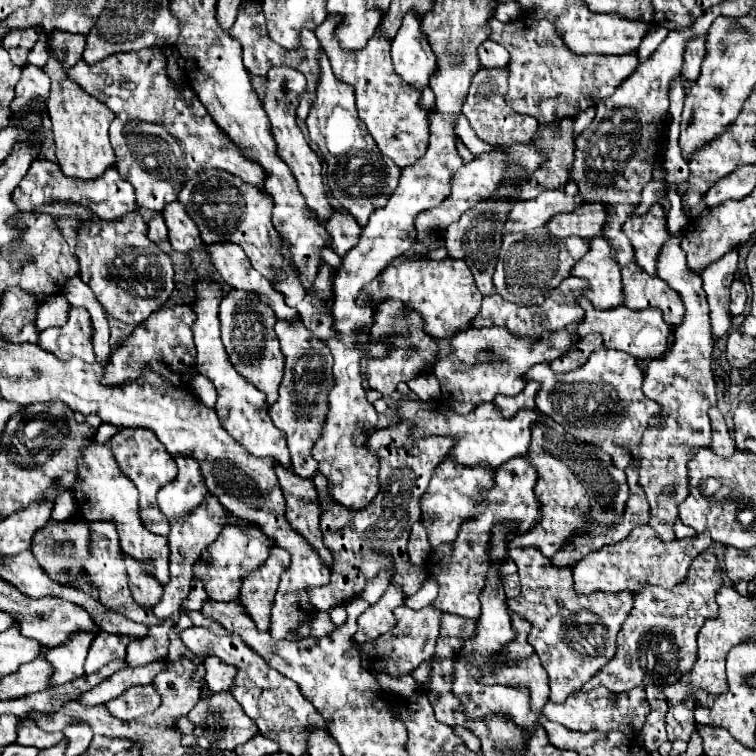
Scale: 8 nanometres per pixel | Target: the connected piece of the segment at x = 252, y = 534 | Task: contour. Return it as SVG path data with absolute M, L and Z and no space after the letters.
M226 526L222 530L222 536L208 548L210 552L210 572L208 576L202 578L204 582L204 588L208 592L208 596L212 600L226 600L226 602L232 602L238 598L240 594L240 586L242 586L242 580L254 570L254 568L260 568L266 558L270 556L270 550L272 550L274 542L258 528L258 526L252 526L250 530L242 530L240 526Z

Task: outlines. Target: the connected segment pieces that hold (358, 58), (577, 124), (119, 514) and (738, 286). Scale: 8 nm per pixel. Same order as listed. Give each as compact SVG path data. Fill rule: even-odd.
M328 16L314 30L314 34L318 36L322 48L326 50L334 74L342 82L348 82L350 86L354 86L360 120L368 126L368 132L378 144L380 152L390 160L394 160L400 168L406 168L426 152L428 134L430 134L428 132L430 120L426 120L428 108L422 108L418 104L420 102L418 88L410 88L410 84L402 84L402 78L394 72L394 66L390 60L388 36L382 36L376 30L362 50L342 50L334 36L334 28L338 26L338 20L342 20L342 16L336 16L336 18Z
M596 106L594 108L588 108L586 112L580 112L576 118L574 118L574 140L578 134L582 134L582 130L594 120L594 112L596 112Z
M92 442L90 448L86 448L86 452L82 454L82 464L78 464L78 480L72 492L78 502L80 512L88 520L114 520L116 522L118 536L120 536L120 548L124 554L132 556L134 560L150 560L154 564L152 574L162 586L166 584L166 580L170 580L168 540L156 534L150 534L142 526L140 514L138 514L138 490L118 468L108 444Z
M734 280L732 282L732 302L730 302L730 314L732 316L740 316L744 312L746 306L746 288L742 280Z

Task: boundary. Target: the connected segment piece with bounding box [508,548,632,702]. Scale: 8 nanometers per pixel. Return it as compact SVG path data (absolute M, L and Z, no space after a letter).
M512 548L508 556L518 566L522 584L520 596L508 600L508 608L532 624L528 642L550 676L550 700L562 702L612 660L616 652L616 634L632 608L632 594L578 594L572 588L570 568L554 568L538 548Z

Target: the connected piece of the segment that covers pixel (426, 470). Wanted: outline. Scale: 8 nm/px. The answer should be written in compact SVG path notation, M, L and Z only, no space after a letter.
M400 420L392 426L378 428L370 436L368 448L374 450L380 458L382 488L378 494L384 494L384 498L376 498L368 508L360 512L350 512L346 508L340 508L338 504L332 504L330 496L326 496L328 494L326 480L322 480L322 476L314 480L322 508L320 526L324 532L324 542L334 554L330 584L310 590L310 600L318 610L330 610L338 604L350 604L364 590L366 582L390 564L396 566L396 574L392 582L402 586L406 596L418 592L418 588L428 578L424 568L416 568L410 564L406 544L412 524L422 518L422 510L420 510L422 494L428 488L434 468L442 460L446 460L446 452L454 448L454 440L450 440L450 436L426 436L426 440L410 440L410 424L402 424Z

